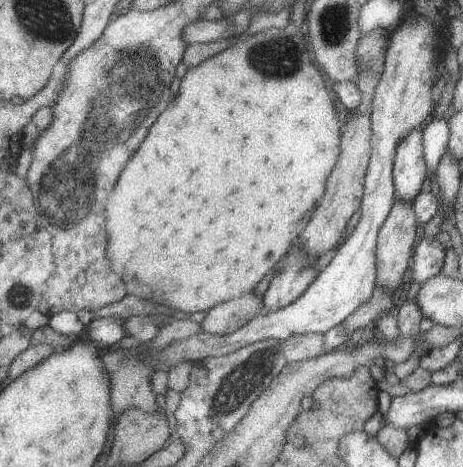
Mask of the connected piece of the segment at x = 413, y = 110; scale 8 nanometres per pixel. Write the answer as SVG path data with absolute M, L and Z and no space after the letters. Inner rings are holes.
M409 16L391 32L384 70L372 97L372 152L360 205L361 217L331 262L295 301L284 308L255 316L233 333L216 336L199 332L193 337L173 342L158 356L148 356L146 360L154 371L164 368L163 365L170 368L185 360L194 362L207 356L224 356L267 338L283 342L288 337L309 332L324 334L331 327L342 323L361 304L369 301L376 284L378 233L396 200L392 171L398 141L410 129L419 127L435 110L431 91L440 73L440 61L435 53L440 41L438 35L425 16Z

